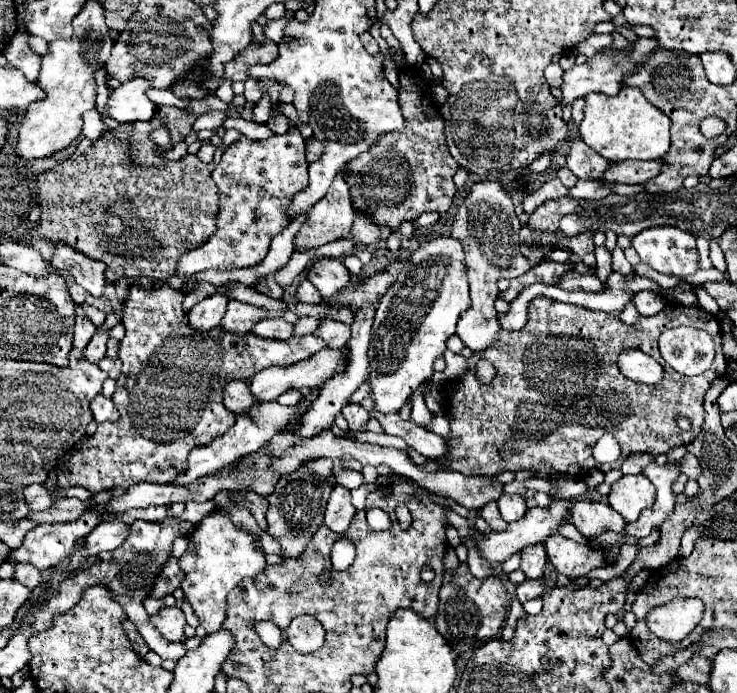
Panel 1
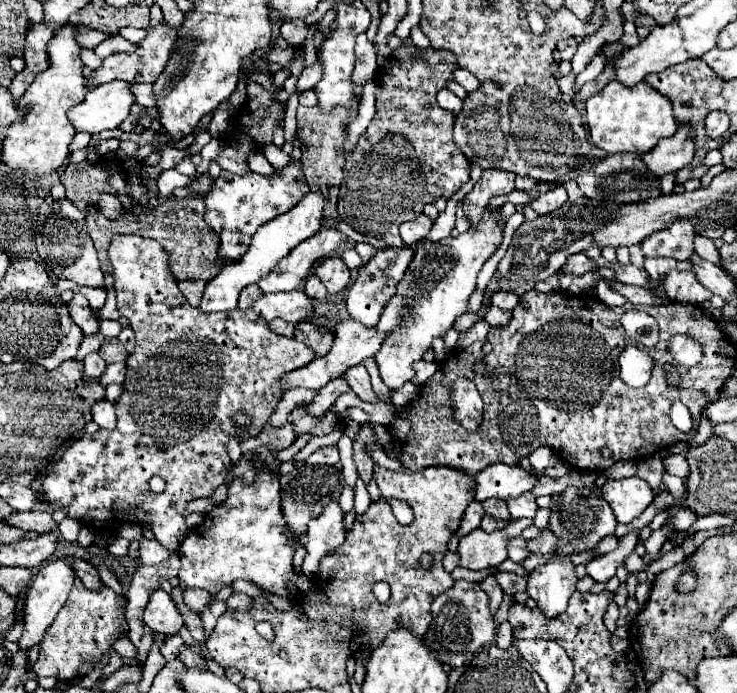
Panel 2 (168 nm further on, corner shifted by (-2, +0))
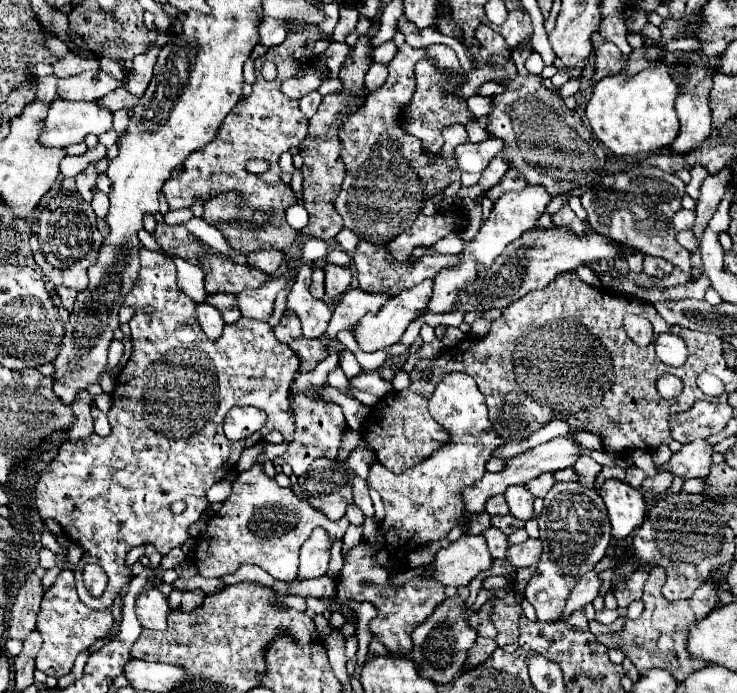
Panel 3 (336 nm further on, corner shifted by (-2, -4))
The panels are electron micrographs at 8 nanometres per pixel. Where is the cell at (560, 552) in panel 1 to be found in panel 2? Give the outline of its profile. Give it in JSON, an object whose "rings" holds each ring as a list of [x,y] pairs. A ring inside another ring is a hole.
{"rings":[[[551,532],[535,538],[535,540],[529,540],[529,552],[541,552],[541,554],[551,554],[555,552],[559,546],[559,538]]]}

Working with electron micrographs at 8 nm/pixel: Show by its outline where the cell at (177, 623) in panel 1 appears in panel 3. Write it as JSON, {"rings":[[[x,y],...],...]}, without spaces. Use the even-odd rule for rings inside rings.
{"rings":[[[147,588],[139,594],[135,602],[135,614],[143,628],[165,630],[167,614],[169,614],[167,598],[157,588]]]}

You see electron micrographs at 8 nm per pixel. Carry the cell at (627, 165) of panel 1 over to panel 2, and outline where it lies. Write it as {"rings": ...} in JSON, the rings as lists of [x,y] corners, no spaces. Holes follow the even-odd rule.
{"rings":[[[679,128],[671,138],[661,140],[661,144],[653,148],[653,152],[647,152],[645,156],[641,156],[641,160],[649,172],[661,178],[689,164],[693,160],[693,152],[695,152],[695,146],[693,146],[693,138],[689,136],[689,130]]]}

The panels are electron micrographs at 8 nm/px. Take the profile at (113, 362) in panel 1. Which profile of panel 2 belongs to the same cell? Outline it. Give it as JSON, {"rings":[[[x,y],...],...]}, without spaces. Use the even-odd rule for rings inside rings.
{"rings":[[[107,364],[103,376],[101,376],[101,382],[103,384],[123,384],[125,380],[125,364]]]}

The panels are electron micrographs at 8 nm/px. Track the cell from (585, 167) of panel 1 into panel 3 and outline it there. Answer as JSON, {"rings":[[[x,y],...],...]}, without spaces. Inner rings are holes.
{"rings":[[[633,168],[633,172],[619,172],[605,176],[597,188],[587,188],[581,194],[583,208],[587,210],[589,226],[613,242],[641,250],[649,256],[659,256],[673,266],[691,272],[689,252],[677,244],[673,232],[673,214],[681,210],[685,184],[669,172],[659,168]]]}

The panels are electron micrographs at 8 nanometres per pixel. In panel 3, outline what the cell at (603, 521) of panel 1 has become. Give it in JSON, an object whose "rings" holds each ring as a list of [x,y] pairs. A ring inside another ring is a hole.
{"rings":[[[557,482],[543,498],[545,506],[537,518],[543,542],[543,556],[537,564],[537,572],[527,582],[525,600],[529,600],[541,622],[555,622],[565,608],[565,600],[573,590],[573,584],[591,570],[603,556],[611,540],[609,516],[597,490],[591,490],[577,482]]]}

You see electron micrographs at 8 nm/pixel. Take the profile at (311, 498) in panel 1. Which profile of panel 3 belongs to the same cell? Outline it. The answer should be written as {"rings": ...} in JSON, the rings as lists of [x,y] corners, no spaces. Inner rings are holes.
{"rings":[[[317,458],[291,488],[297,496],[309,500],[313,508],[337,520],[345,516],[347,506],[353,502],[353,478],[355,472],[347,470],[341,462]]]}

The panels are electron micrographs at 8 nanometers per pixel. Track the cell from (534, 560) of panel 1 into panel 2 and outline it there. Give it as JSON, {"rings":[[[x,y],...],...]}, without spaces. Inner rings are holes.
{"rings":[[[519,536],[517,540],[509,542],[509,558],[513,562],[523,562],[527,556],[529,556],[529,550],[527,550],[527,540],[525,538]]]}

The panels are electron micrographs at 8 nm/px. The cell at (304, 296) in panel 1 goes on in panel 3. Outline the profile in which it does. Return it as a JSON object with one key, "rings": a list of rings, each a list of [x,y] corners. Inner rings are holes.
{"rings":[[[315,268],[315,272],[313,272],[313,282],[311,282],[311,288],[309,288],[309,292],[315,296],[315,298],[319,298],[319,300],[325,300],[325,292],[323,292],[323,268]]]}

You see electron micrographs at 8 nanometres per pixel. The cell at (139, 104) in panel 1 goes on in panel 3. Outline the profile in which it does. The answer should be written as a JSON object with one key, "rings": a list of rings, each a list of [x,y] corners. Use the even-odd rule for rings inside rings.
{"rings":[[[55,98],[49,104],[45,128],[39,142],[45,146],[65,148],[83,142],[87,134],[103,134],[111,128],[113,114],[99,108],[97,102],[65,102]]]}

